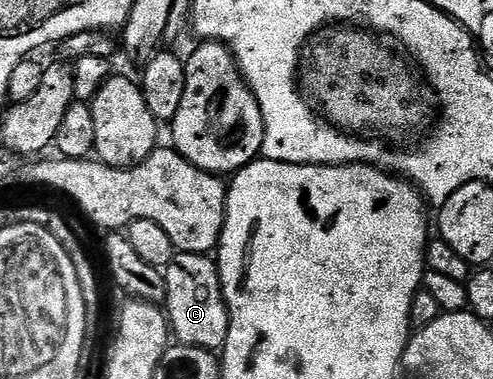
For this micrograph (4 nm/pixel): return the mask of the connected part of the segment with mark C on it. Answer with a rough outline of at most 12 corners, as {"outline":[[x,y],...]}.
{"outline":[[211,254],[163,270],[180,346],[222,351],[231,314]]}

